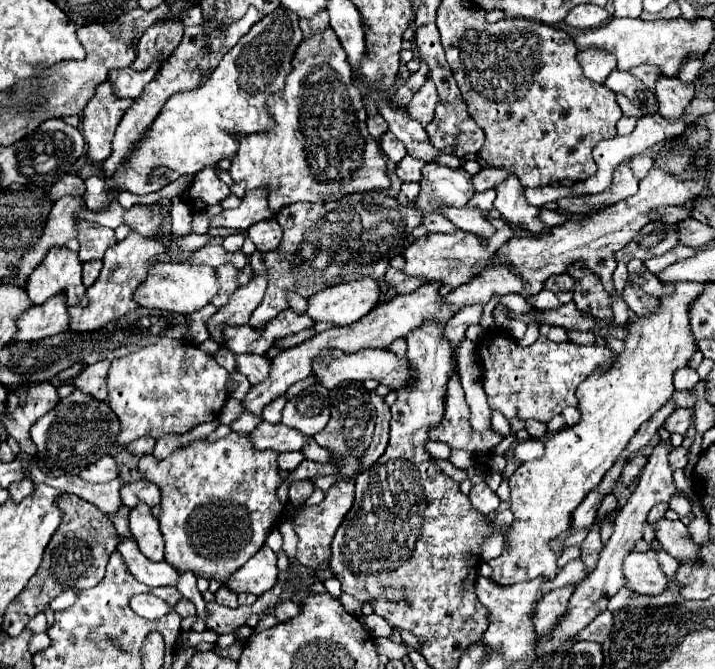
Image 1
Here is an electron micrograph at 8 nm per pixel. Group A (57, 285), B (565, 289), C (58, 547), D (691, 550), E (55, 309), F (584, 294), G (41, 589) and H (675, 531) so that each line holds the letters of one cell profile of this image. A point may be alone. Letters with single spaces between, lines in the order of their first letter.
A
B
C G
D H
E
F

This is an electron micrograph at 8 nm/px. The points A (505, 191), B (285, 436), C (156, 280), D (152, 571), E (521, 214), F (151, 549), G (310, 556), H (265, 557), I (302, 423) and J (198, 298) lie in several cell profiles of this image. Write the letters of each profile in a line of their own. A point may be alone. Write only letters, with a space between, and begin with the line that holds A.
A E
B
C J
D
F
G
H
I

